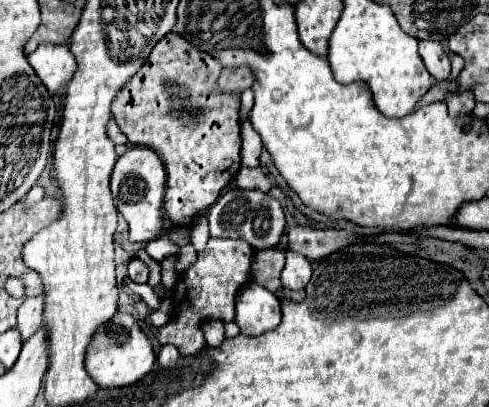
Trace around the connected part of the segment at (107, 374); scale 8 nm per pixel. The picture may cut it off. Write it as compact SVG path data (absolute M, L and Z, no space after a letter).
M116 313L112 323L108 321L92 339L92 347L86 351L86 371L100 387L126 387L136 383L140 377L148 375L154 367L156 355L148 337L140 331L136 319L128 313Z

